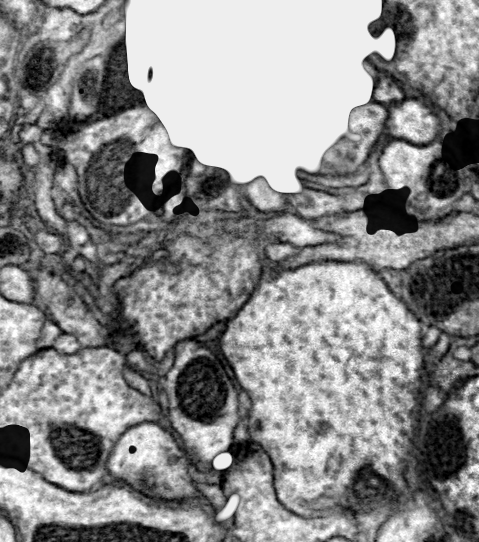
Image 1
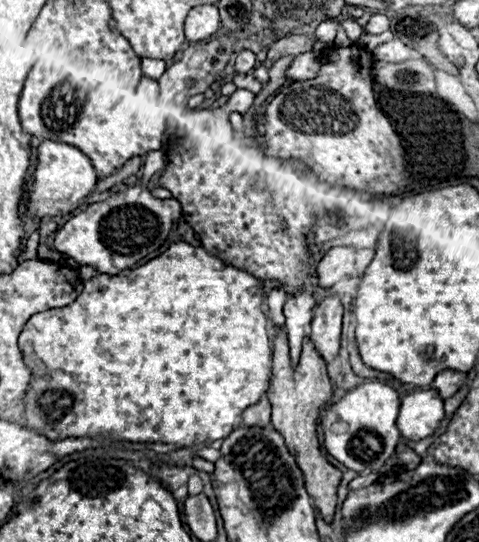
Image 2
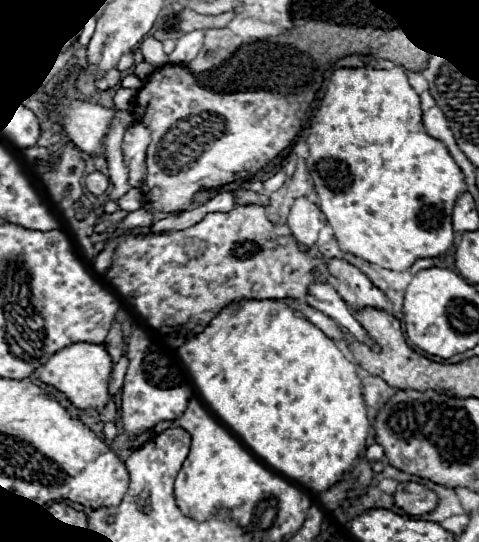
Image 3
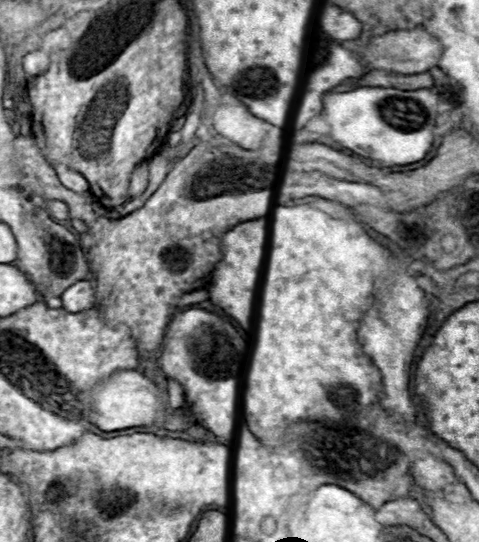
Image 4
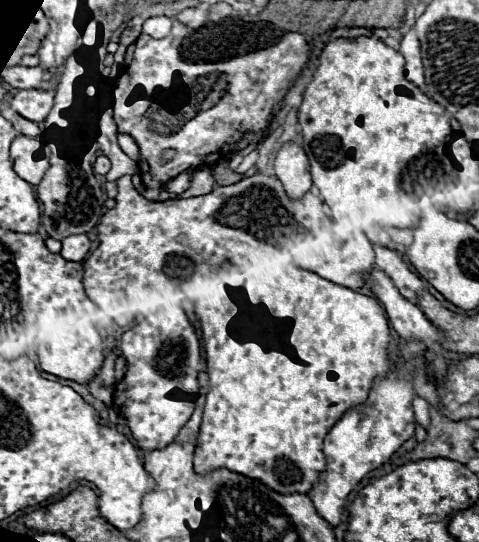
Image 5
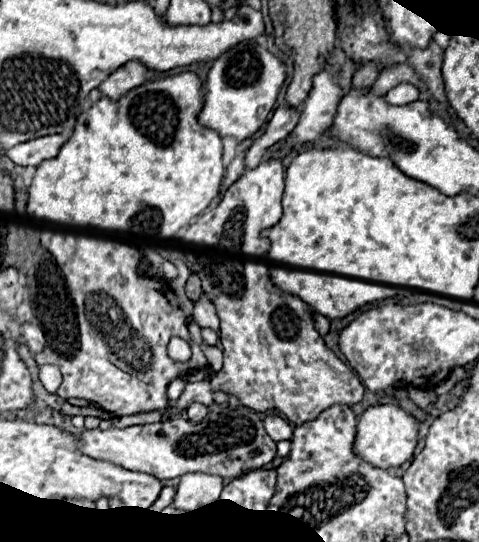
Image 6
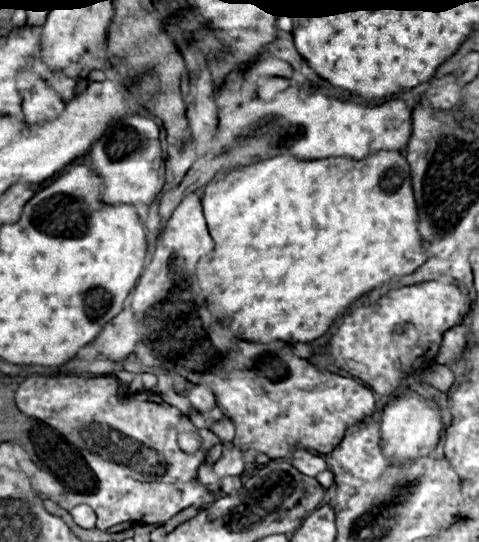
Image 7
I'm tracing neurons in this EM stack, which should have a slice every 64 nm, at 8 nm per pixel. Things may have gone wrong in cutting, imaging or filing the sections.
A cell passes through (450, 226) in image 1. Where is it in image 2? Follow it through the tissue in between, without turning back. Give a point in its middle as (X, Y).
(295, 394)

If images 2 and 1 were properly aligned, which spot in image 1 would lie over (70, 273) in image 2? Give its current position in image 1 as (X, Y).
(240, 454)

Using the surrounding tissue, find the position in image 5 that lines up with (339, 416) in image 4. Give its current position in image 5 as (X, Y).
(271, 491)

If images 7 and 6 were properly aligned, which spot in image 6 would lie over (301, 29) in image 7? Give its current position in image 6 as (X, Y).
(455, 52)

